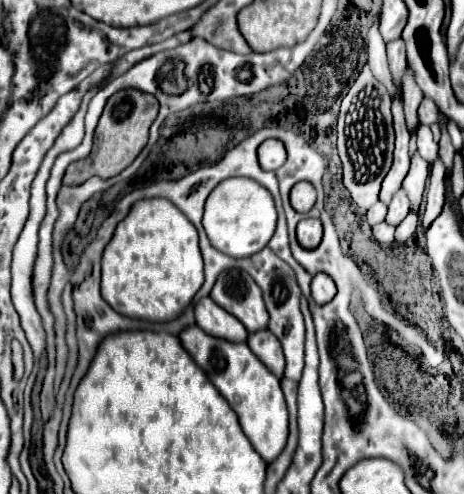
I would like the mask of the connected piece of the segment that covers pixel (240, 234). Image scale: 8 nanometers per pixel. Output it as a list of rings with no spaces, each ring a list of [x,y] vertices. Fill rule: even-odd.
[[[245,177],[223,179],[205,201],[205,215],[203,215],[205,233],[213,247],[231,257],[249,257],[261,251],[273,235],[275,223],[277,211],[273,197],[265,187],[261,187],[253,179]]]

